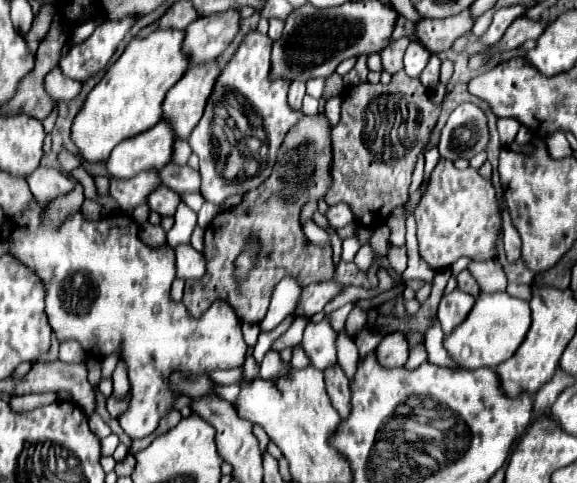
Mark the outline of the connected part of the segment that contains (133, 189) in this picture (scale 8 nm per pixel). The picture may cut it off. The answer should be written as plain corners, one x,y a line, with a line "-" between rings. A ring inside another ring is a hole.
157,172
137,174
135,178
129,180
109,178
109,196
119,204
121,210
131,212
139,204
145,204
145,198
149,190
153,190
153,186
159,186

